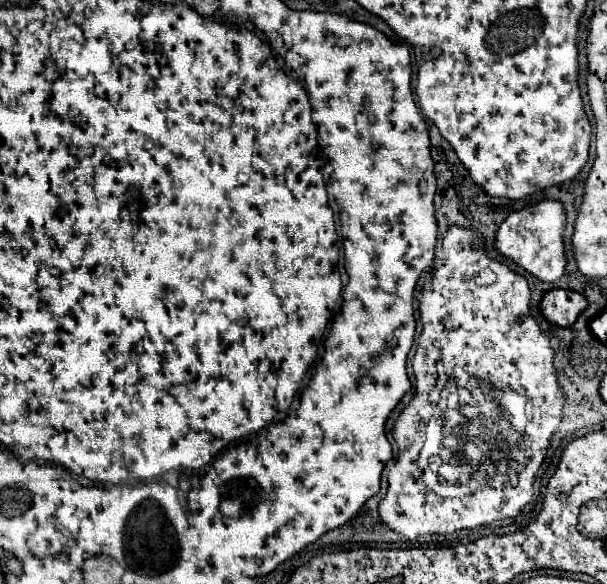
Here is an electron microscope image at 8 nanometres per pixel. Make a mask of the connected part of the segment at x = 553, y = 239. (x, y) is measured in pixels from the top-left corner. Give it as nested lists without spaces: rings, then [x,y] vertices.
[[[544,199],[536,205],[530,205],[522,211],[510,213],[496,233],[496,249],[512,257],[528,273],[536,275],[542,281],[554,283],[566,273],[566,251],[564,251],[564,227],[566,227],[566,209],[556,199]]]

